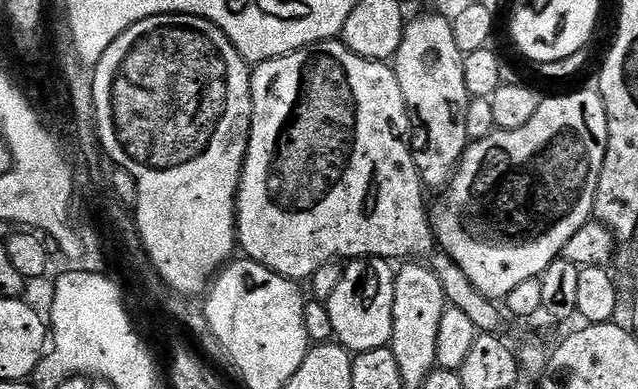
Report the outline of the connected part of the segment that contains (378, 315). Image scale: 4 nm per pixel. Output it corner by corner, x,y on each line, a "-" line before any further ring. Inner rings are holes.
368,258
354,259
344,264
344,271
342,273
342,280
339,285
335,287
335,291
331,293
331,297
327,302
329,308
329,323
333,326
333,331
337,334
336,342
344,347
350,353
360,353
363,351
370,351
371,349
379,349
380,347
390,346
393,342
393,310
395,309
395,281
397,280
395,274
395,267
390,260
374,258
370,261

